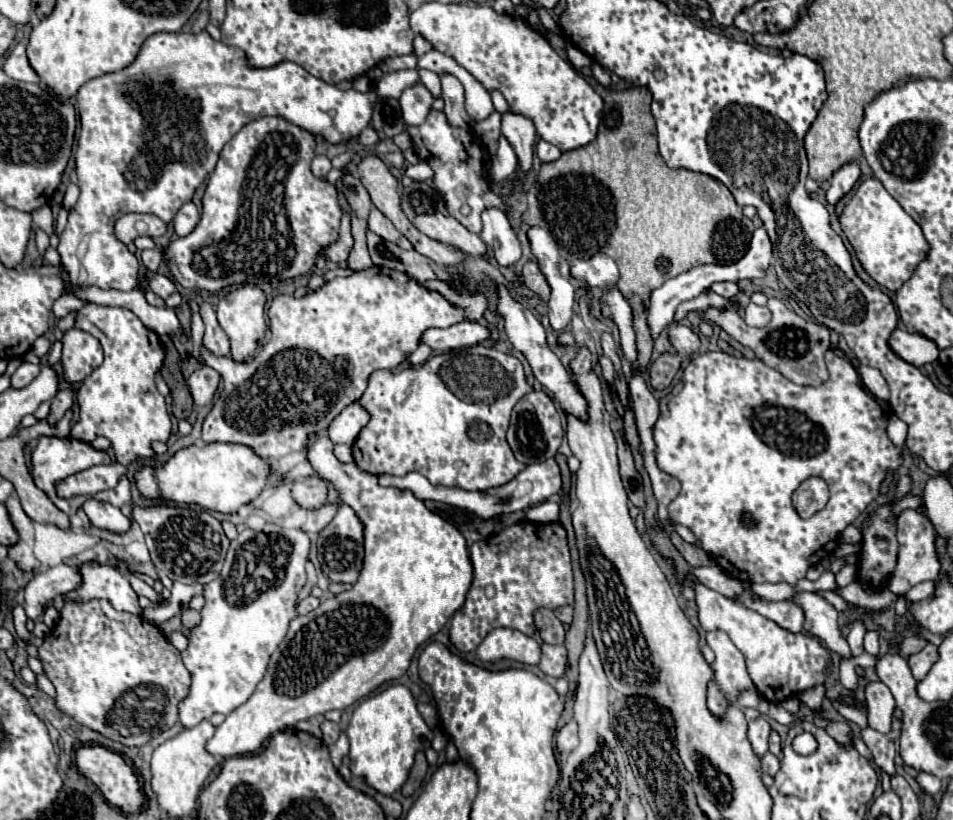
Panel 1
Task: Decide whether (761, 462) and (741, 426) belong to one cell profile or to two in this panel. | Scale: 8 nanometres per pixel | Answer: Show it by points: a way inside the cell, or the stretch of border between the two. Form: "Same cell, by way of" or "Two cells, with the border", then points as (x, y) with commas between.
Same cell, by way of (756, 444)

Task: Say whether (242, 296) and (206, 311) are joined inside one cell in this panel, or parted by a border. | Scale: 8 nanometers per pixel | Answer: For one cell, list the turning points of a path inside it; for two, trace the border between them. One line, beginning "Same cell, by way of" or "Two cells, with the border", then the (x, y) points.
Two cells, with the border (214, 306), (218, 322), (220, 323), (222, 330), (224, 330), (224, 332), (226, 333), (226, 336), (228, 336), (229, 338), (231, 355)

